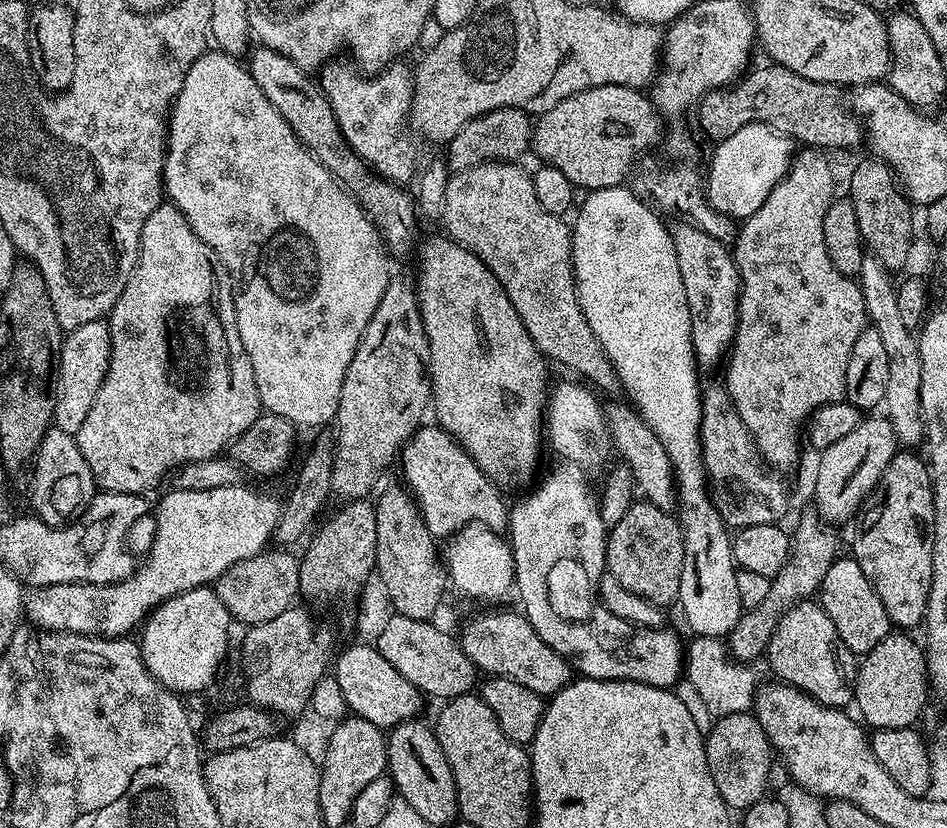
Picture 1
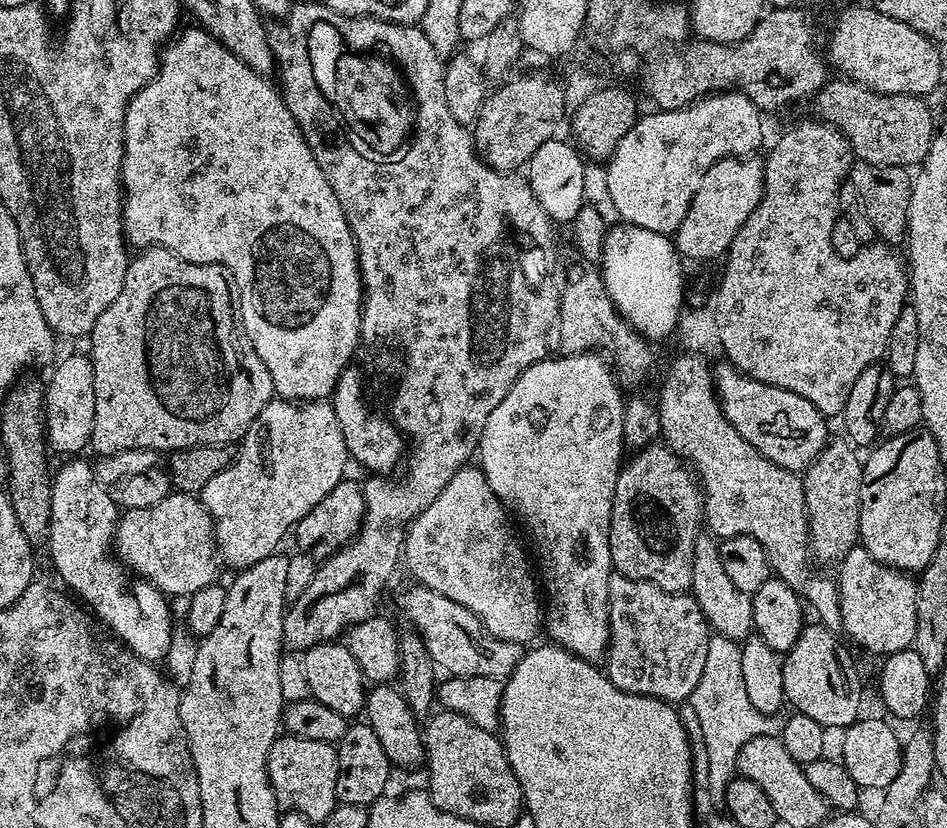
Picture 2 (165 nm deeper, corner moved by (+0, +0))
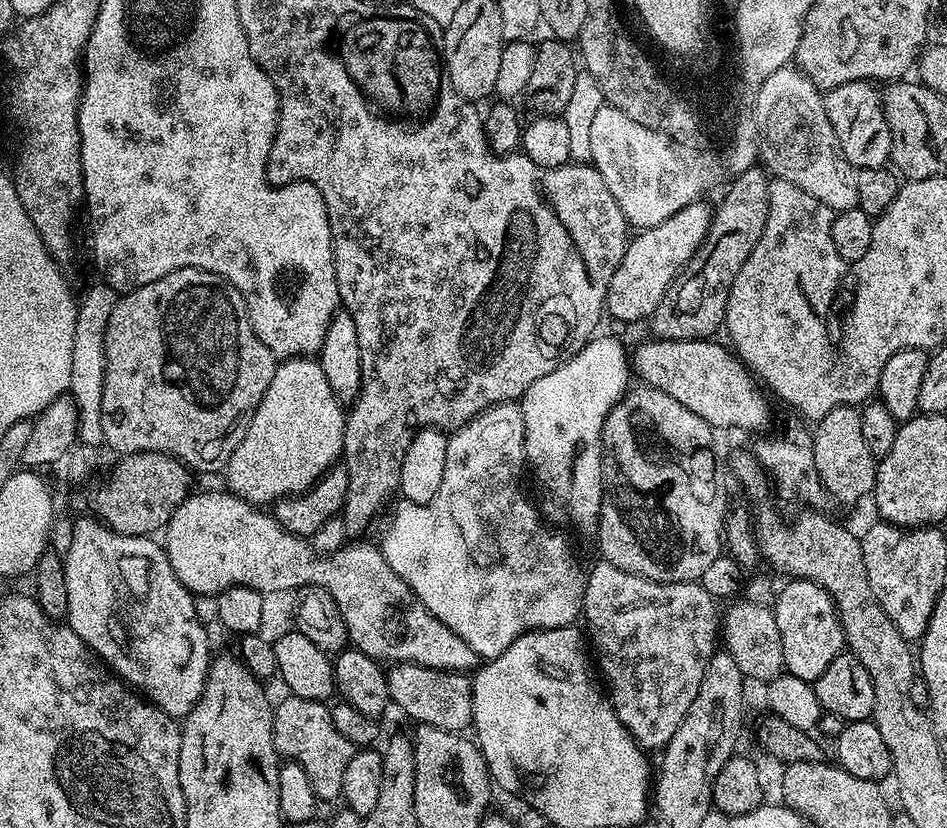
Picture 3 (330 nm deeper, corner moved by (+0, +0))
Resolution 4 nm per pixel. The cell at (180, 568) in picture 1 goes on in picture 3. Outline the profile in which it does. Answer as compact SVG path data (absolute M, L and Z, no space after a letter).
M288 358L277 363L274 378L258 406L254 418L238 446L230 454L226 465L227 487L248 504L272 506L283 496L299 496L312 487L329 468L341 459L344 450L345 409L336 399L326 374L316 358Z

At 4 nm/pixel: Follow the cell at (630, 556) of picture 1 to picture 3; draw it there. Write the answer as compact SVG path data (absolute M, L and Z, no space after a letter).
M647 386L633 387L624 393L624 397L608 412L604 423L604 493L602 494L602 506L600 507L600 524L596 527L595 539L600 539L600 556L608 560L618 570L626 570L635 576L641 576L647 580L657 580L663 584L686 584L699 581L700 575L722 554L724 544L724 521L730 511L728 504L728 488L724 485L724 476L720 473L720 464L716 461L716 436L705 420L698 418L694 410L686 410L682 402L670 398L661 388L649 388Z

